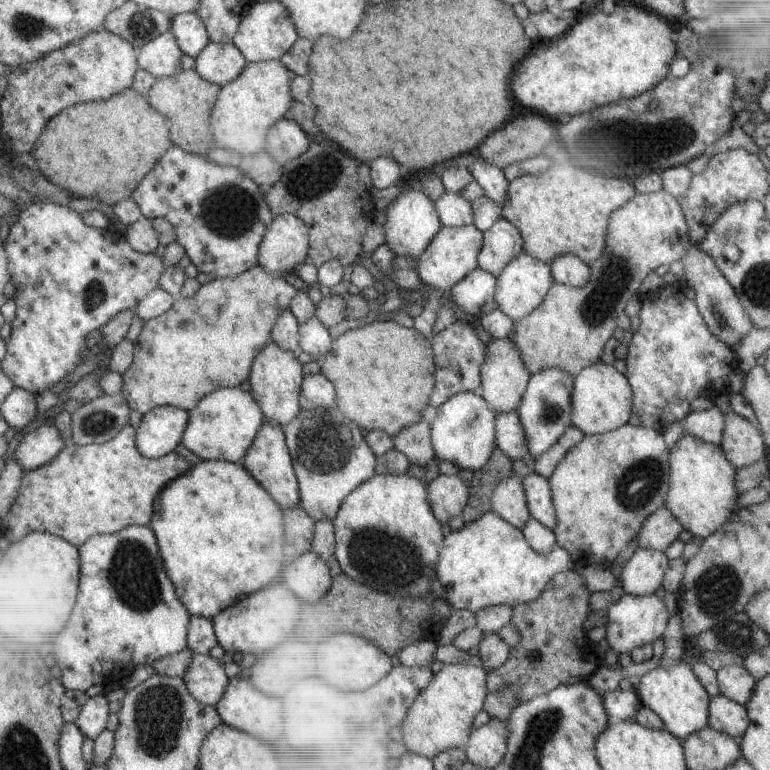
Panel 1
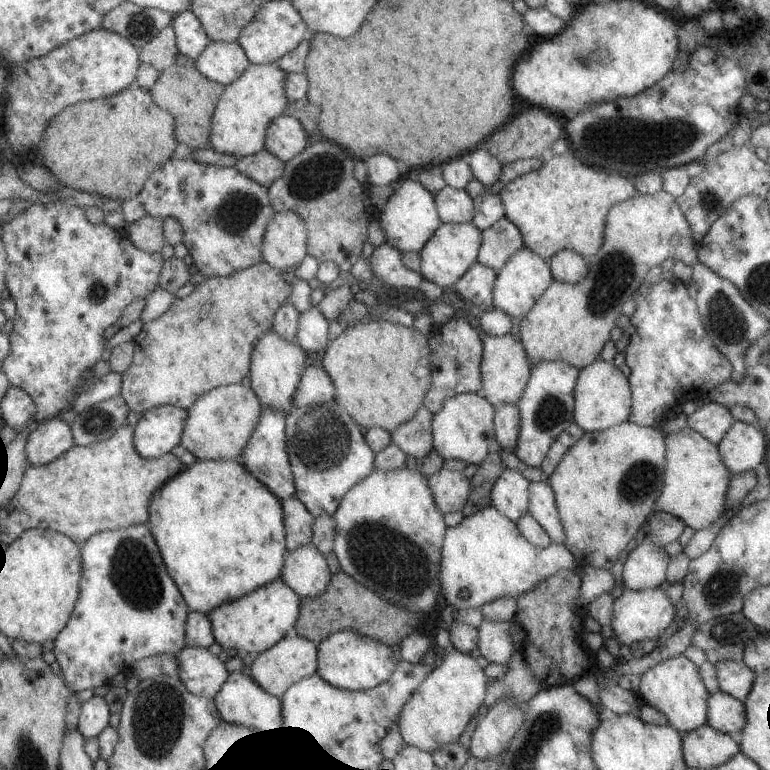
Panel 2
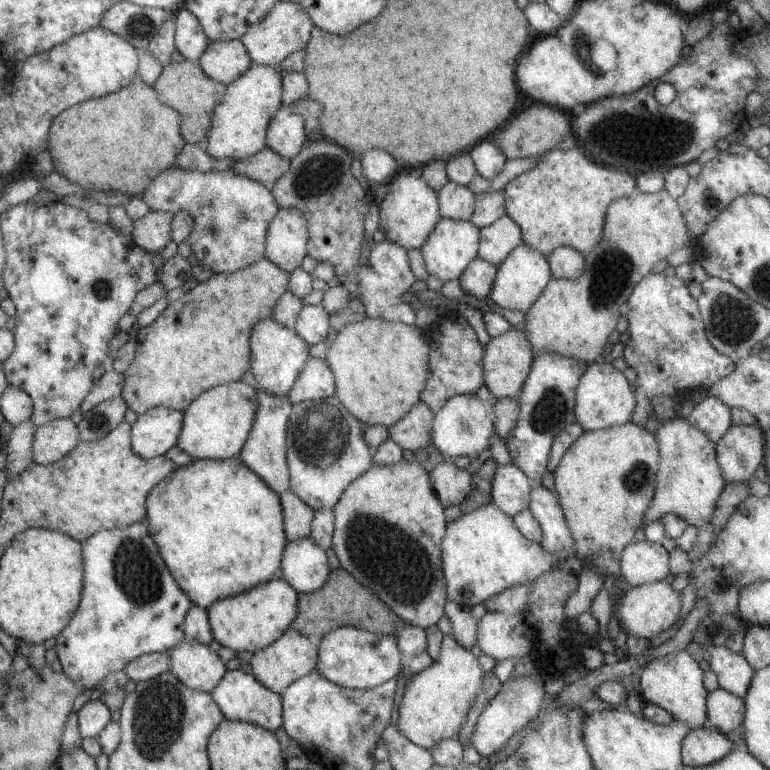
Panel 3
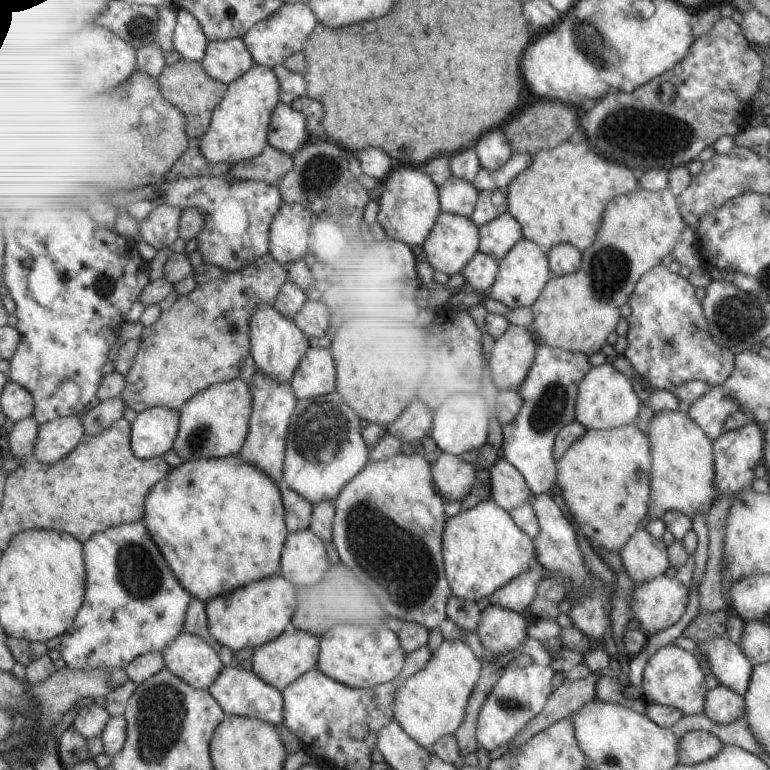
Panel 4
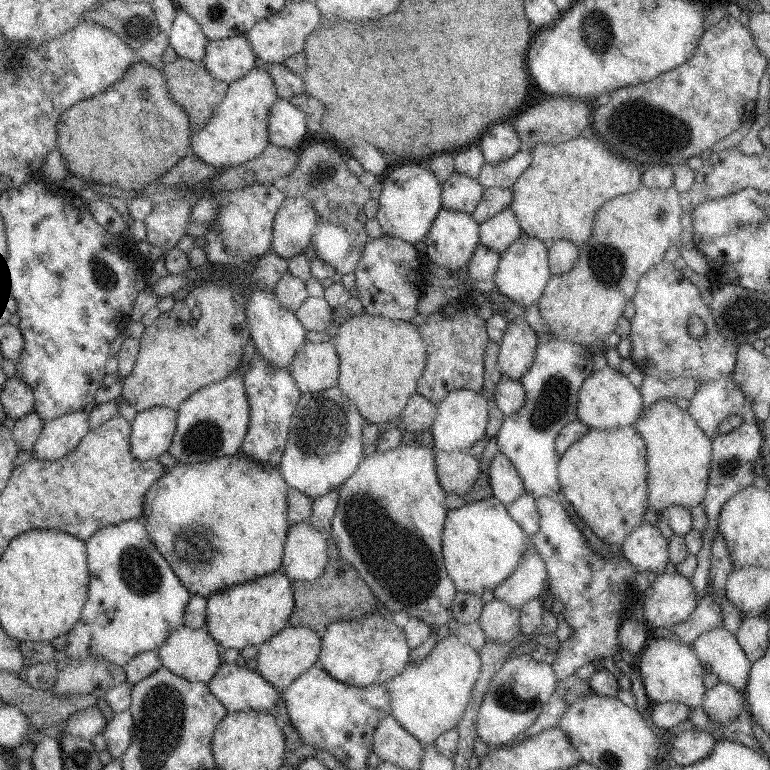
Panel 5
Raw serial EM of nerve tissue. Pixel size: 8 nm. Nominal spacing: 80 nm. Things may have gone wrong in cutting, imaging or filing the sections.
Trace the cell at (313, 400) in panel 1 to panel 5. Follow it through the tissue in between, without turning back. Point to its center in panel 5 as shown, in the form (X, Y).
(315, 369)

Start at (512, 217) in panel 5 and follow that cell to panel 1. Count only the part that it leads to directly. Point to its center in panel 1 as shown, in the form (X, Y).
(501, 243)

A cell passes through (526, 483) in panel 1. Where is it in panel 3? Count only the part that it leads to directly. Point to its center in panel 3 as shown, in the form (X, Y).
(556, 540)

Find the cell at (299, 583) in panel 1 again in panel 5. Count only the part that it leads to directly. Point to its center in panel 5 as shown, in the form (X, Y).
(306, 551)

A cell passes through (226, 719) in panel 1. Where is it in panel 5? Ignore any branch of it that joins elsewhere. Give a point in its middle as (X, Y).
(241, 690)

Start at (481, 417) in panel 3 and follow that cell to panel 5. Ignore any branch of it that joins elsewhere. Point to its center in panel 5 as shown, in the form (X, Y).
(462, 418)

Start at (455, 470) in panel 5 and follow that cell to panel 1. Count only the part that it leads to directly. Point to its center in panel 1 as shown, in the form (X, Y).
(447, 496)

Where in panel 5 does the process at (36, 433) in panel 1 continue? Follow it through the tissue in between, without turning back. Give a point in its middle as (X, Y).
(58, 437)

